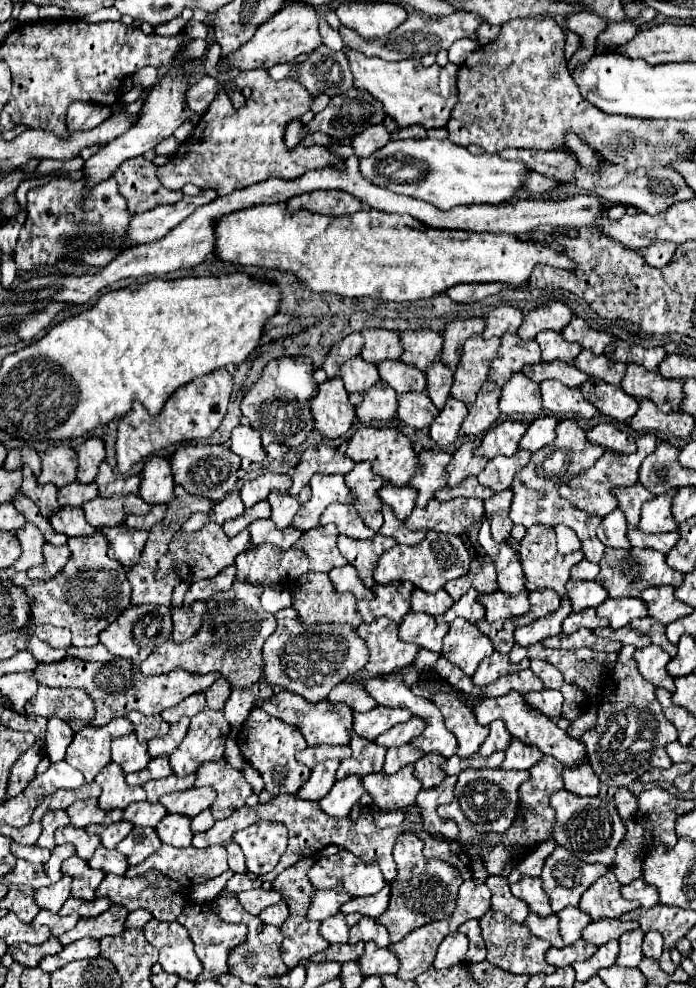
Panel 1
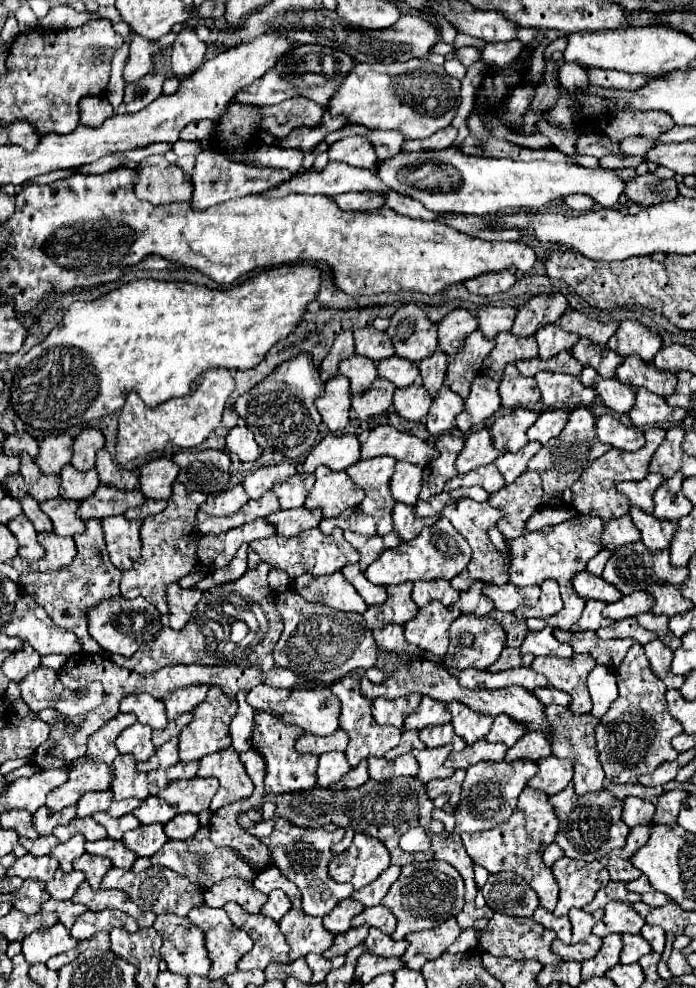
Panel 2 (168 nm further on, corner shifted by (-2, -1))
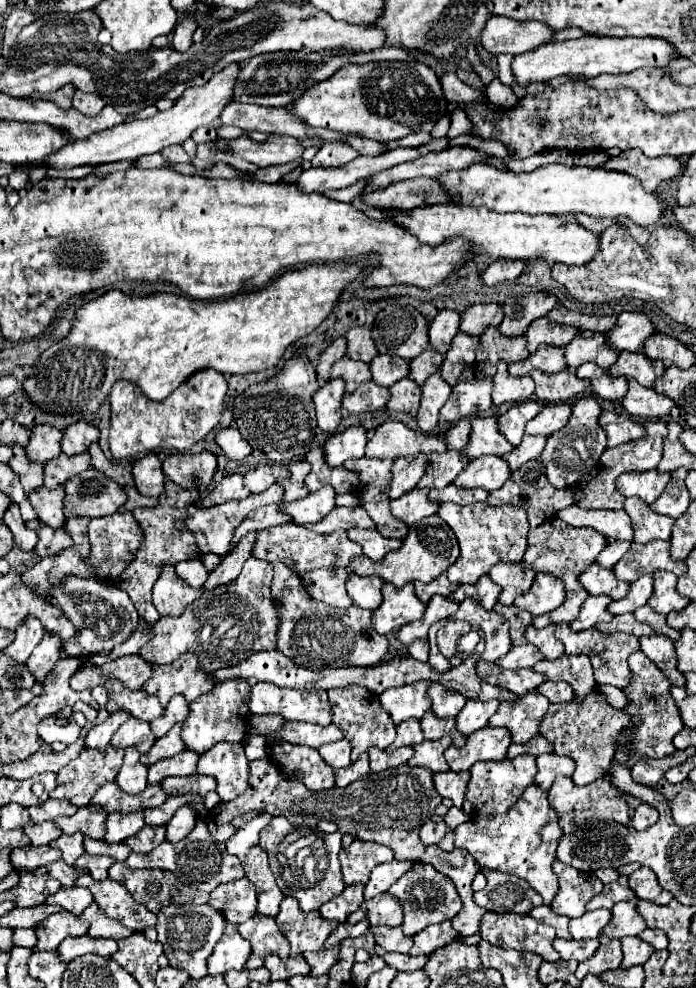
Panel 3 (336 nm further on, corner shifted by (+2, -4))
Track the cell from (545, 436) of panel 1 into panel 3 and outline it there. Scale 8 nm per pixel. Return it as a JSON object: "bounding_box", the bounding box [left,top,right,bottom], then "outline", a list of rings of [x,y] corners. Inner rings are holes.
{"bounding_box":[525,405,571,437],"outline":[[[545,405],[543,411],[527,423],[525,431],[531,433],[531,435],[541,433],[541,435],[549,437],[551,433],[565,427],[569,417],[571,417],[571,407],[569,405]]]}

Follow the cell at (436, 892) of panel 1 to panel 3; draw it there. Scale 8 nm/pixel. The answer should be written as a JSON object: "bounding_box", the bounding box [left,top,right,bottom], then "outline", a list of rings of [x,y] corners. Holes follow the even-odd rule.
{"bounding_box":[387,865,463,937],"outline":[[[413,865],[395,885],[391,885],[391,889],[387,893],[401,901],[401,907],[405,913],[403,931],[409,937],[413,937],[415,933],[423,931],[425,927],[433,925],[433,923],[453,919],[461,911],[461,905],[463,905],[451,879],[445,877],[443,873],[435,871],[431,865]]]}

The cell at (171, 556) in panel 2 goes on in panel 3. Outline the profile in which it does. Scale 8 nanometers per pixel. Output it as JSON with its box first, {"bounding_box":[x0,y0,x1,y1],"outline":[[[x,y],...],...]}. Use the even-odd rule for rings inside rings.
{"bounding_box":[113,479,199,625],"outline":[[[167,479],[163,495],[159,495],[157,507],[139,507],[133,511],[135,519],[143,527],[143,541],[141,541],[141,547],[135,555],[135,561],[131,561],[127,565],[127,569],[113,581],[113,585],[123,589],[131,597],[131,601],[135,603],[135,607],[139,611],[139,617],[143,617],[149,625],[153,625],[159,619],[159,613],[155,611],[155,607],[151,603],[151,589],[159,577],[159,565],[171,561],[171,555],[183,555],[183,559],[199,557],[195,537],[191,535],[191,531],[183,523],[187,507],[191,503],[195,503],[197,497],[199,495],[195,489],[183,489],[183,487],[179,487]]]}

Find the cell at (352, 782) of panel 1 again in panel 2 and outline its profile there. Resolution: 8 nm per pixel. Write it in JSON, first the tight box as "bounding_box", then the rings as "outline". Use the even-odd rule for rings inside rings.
{"bounding_box":[331,760,369,790],"outline":[[[365,760],[365,762],[359,762],[357,768],[349,770],[337,784],[333,784],[331,790],[353,790],[363,786],[367,780],[369,776],[367,776],[367,760]]]}

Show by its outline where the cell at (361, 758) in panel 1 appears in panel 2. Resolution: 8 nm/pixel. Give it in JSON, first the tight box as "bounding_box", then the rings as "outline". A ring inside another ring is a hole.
{"bounding_box":[331,670,401,768],"outline":[[[359,670],[359,672],[351,672],[347,674],[345,678],[337,680],[331,690],[333,694],[341,700],[341,716],[339,716],[339,726],[349,734],[349,746],[347,746],[347,760],[349,760],[349,766],[355,768],[361,760],[365,758],[379,758],[379,756],[385,756],[387,750],[395,748],[399,744],[399,738],[401,738],[401,730],[395,728],[395,726],[379,726],[375,724],[375,720],[371,718],[371,700],[367,702],[367,698],[361,694],[359,690],[359,676],[363,676],[365,672]]]}

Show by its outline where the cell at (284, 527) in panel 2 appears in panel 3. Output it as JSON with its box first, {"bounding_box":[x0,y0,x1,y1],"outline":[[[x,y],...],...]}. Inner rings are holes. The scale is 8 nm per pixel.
{"bounding_box":[283,485,335,525],"outline":[[[327,485],[315,493],[309,493],[299,501],[285,503],[283,513],[289,513],[295,519],[295,523],[303,525],[303,523],[321,521],[333,507],[335,507],[335,489]]]}

